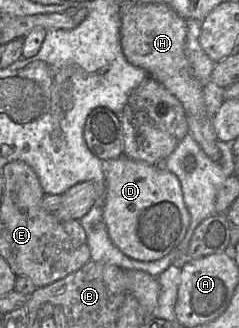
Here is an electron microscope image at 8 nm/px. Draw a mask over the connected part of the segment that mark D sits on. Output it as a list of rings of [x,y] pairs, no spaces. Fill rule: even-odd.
[[[124,156],[103,162],[103,169],[103,219],[112,243],[124,255],[140,262],[153,262],[173,251],[184,238],[190,223],[178,178],[162,166]]]

